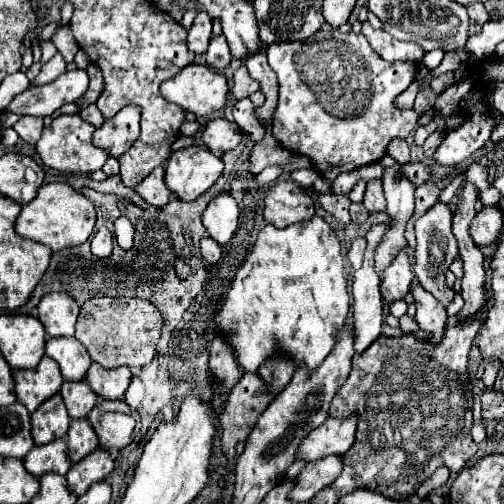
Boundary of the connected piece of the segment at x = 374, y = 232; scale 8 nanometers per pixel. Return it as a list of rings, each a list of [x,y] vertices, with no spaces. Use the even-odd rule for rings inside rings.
[[[378,223],[372,225],[372,229],[366,233],[368,239],[368,249],[364,253],[364,263],[362,267],[354,273],[354,285],[352,285],[352,295],[354,295],[354,327],[356,327],[356,343],[354,349],[356,353],[362,353],[374,339],[378,339],[380,335],[380,327],[384,321],[384,301],[380,295],[380,277],[374,269],[374,251],[378,249],[378,243],[382,241],[382,237],[388,233],[388,225],[386,223]]]

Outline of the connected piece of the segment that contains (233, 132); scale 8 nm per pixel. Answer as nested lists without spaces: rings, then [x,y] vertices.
[[[212,119],[202,129],[202,143],[212,153],[226,153],[230,149],[236,149],[242,135],[236,123],[230,123],[226,119]]]

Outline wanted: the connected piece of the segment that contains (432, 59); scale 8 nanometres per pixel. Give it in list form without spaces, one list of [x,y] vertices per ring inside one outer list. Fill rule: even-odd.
[[[430,51],[430,53],[426,53],[424,59],[422,59],[422,67],[426,67],[428,71],[432,71],[432,69],[436,69],[436,67],[440,65],[442,57],[444,57],[442,51]]]

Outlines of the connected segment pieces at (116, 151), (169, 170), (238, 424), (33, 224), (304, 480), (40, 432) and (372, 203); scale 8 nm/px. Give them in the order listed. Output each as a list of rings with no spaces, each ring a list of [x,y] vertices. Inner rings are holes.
[[[126,105],[114,117],[106,119],[100,129],[94,131],[94,145],[110,151],[112,157],[120,157],[132,147],[138,135],[140,135],[140,107]]]
[[[192,145],[172,153],[166,161],[166,187],[182,201],[194,201],[206,193],[222,175],[224,163],[206,151],[206,147]]]
[[[244,373],[242,379],[232,387],[232,391],[226,397],[226,415],[222,415],[222,423],[220,423],[220,429],[222,429],[222,449],[228,455],[228,459],[236,457],[234,447],[238,445],[238,441],[246,441],[248,439],[248,435],[250,435],[258,415],[270,405],[270,401],[272,399],[270,399],[268,385],[256,373]]]
[[[48,183],[42,185],[42,191],[38,191],[36,199],[26,203],[22,207],[14,229],[18,235],[38,241],[42,245],[48,245],[52,251],[60,251],[64,247],[74,247],[84,241],[88,241],[92,229],[96,223],[96,211],[88,197],[74,191],[68,183]]]
[[[328,455],[318,461],[306,463],[302,473],[298,475],[298,481],[294,489],[290,491],[292,503],[300,501],[310,501],[320,489],[330,485],[340,473],[342,473],[342,455]]]
[[[58,393],[48,401],[44,401],[32,413],[32,437],[36,445],[44,445],[50,443],[52,439],[64,437],[68,427],[70,427],[70,415]]]
[[[370,179],[366,193],[364,193],[364,205],[368,211],[382,211],[386,207],[386,199],[384,199],[384,189],[382,189],[382,181],[380,179]]]

